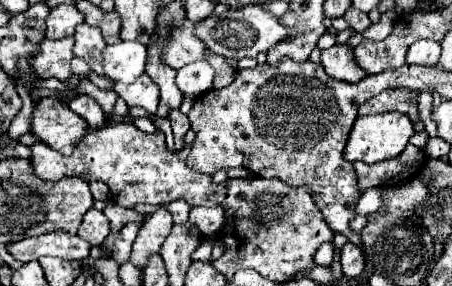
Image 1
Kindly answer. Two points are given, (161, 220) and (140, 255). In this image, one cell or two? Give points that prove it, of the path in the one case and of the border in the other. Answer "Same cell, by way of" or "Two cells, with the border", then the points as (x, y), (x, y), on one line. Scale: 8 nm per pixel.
Same cell, by way of (150, 238)

